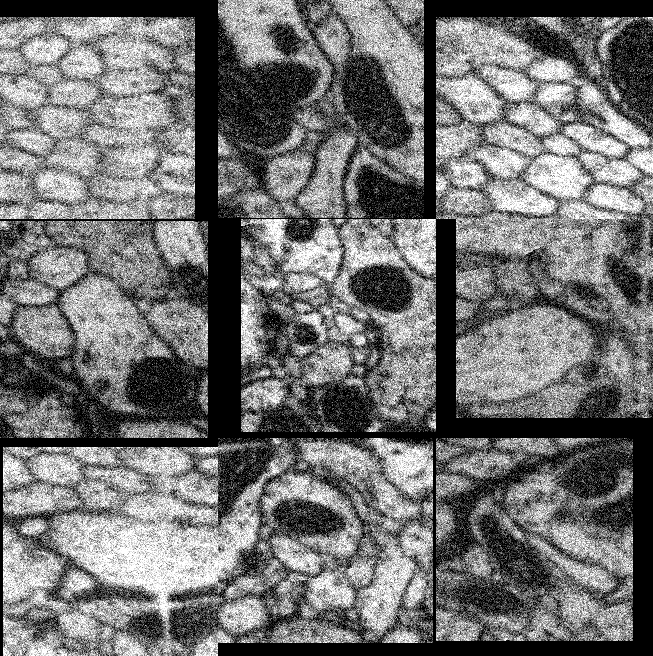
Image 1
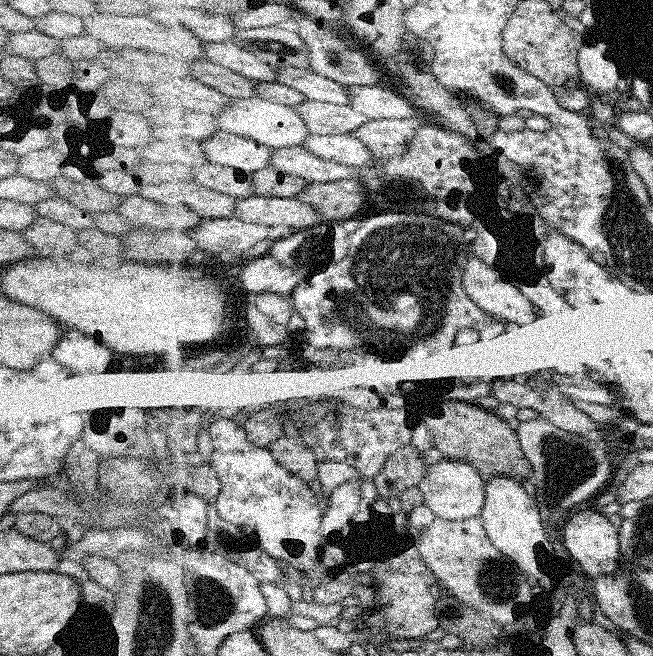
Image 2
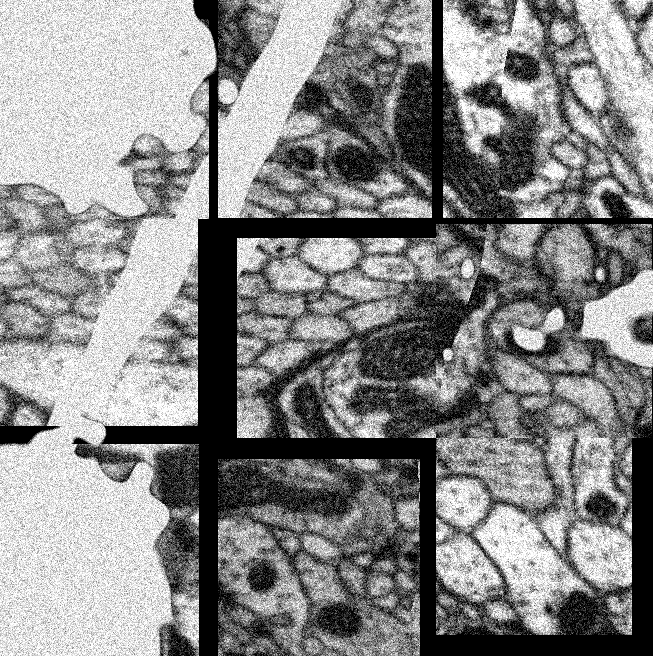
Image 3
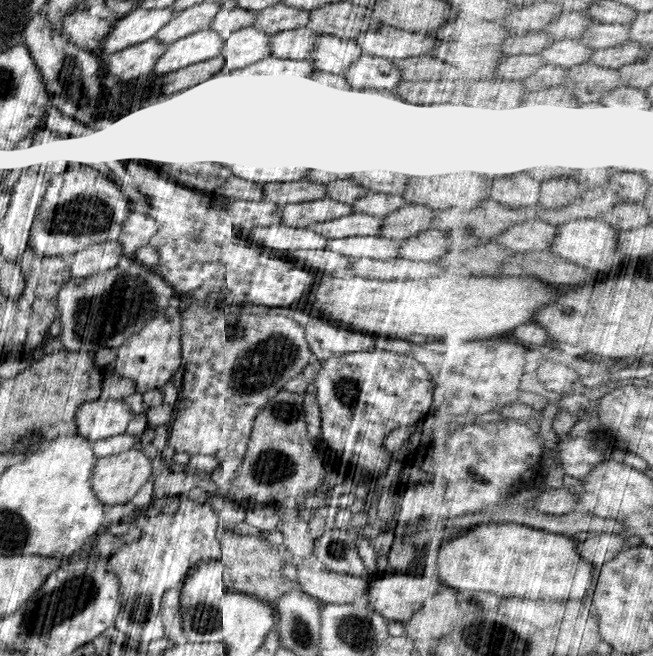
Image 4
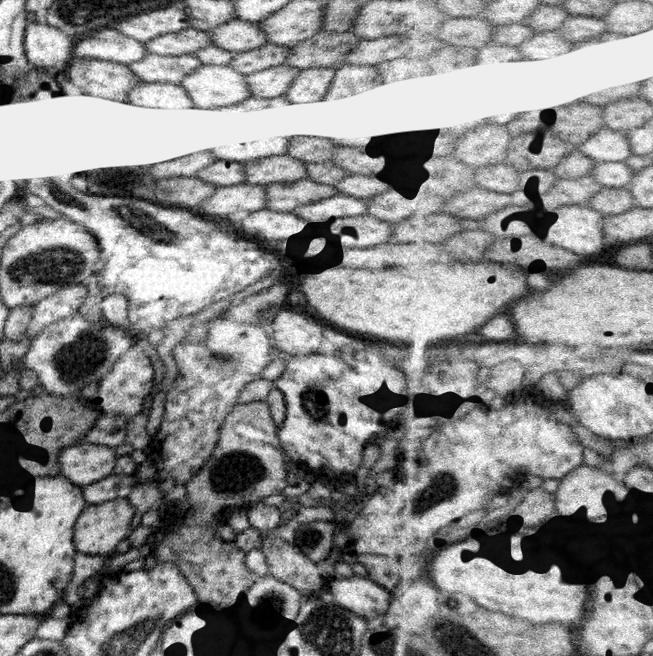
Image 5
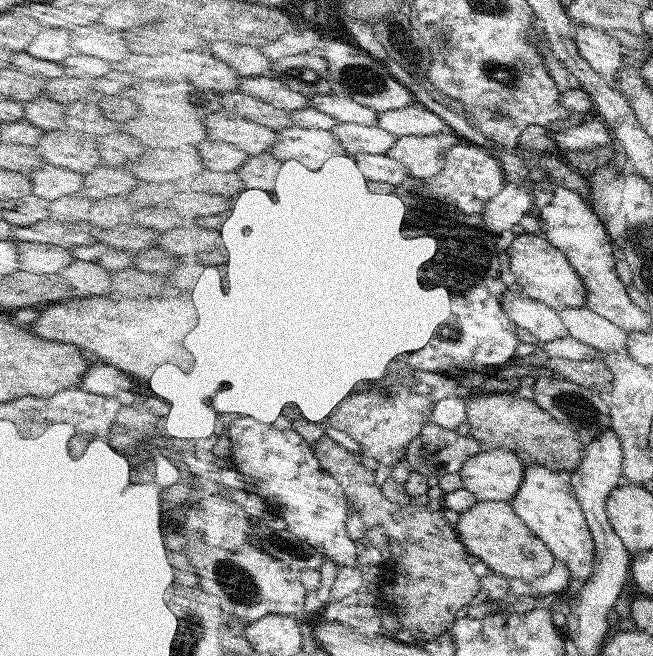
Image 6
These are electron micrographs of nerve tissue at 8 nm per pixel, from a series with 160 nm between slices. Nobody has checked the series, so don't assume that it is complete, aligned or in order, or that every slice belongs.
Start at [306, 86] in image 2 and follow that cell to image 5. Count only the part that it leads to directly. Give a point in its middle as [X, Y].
[173, 44]

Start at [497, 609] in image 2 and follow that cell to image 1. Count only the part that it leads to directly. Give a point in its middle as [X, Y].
[42, 330]

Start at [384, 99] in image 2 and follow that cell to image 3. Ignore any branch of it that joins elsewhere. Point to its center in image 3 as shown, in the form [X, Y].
[414, 207]

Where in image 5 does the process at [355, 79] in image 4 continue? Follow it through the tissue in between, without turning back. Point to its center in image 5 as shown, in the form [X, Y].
[355, 87]

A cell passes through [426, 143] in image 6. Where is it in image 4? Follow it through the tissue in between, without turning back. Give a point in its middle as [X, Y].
[135, 61]

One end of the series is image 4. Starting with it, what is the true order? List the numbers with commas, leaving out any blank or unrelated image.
4, 5, 1, 3, 6, 2

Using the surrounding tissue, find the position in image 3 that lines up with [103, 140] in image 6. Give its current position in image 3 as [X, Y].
[27, 207]

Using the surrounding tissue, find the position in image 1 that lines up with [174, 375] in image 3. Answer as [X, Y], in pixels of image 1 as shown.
[190, 533]

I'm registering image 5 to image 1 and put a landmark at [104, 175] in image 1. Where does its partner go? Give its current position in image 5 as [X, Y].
[460, 132]

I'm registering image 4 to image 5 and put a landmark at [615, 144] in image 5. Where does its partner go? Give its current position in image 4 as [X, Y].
[652, 100]

